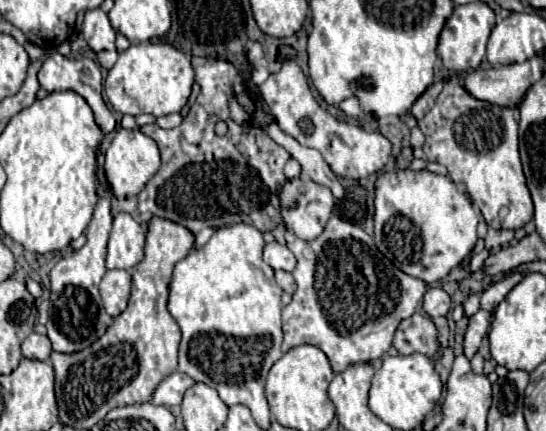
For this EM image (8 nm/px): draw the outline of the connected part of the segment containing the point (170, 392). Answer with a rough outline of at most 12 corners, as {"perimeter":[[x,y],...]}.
{"perimeter":[[180,372],[170,374],[154,392],[158,406],[182,404],[196,382]]}

